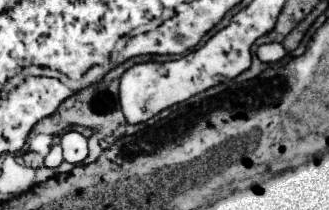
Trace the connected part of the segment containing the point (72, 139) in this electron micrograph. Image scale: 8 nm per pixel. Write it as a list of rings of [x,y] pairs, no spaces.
[[[68,131],[62,137],[62,149],[64,149],[64,159],[68,163],[80,165],[86,159],[86,155],[88,155],[86,137],[80,135],[78,131]]]

